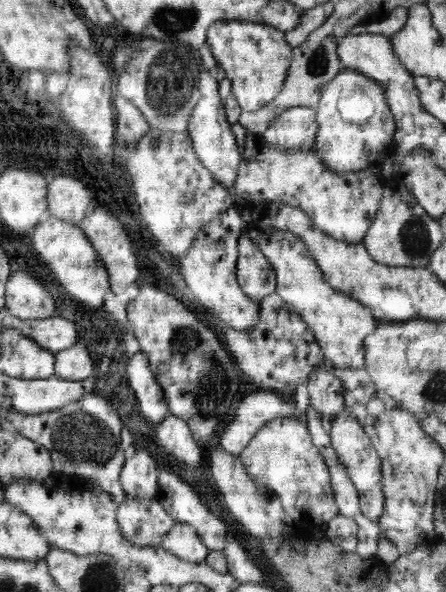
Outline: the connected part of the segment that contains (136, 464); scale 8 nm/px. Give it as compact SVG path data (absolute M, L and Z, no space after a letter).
M137 451L124 461L120 482L130 499L156 501L158 467L155 465L155 459L147 451Z

